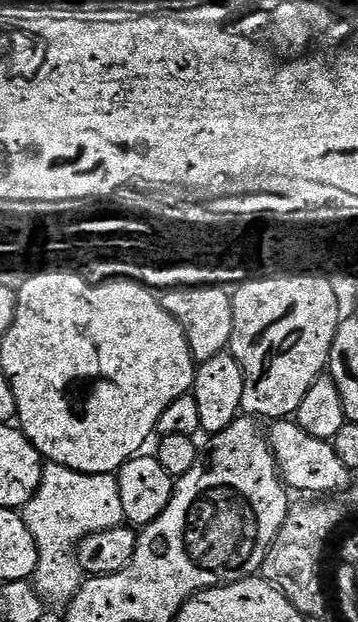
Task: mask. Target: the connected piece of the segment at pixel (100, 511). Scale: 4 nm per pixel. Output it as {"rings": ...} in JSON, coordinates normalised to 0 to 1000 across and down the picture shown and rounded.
{"rings":[[[131,744],[117,756],[117,783],[112,794],[92,797],[67,818],[73,844],[89,852],[89,865],[101,865],[106,879],[106,908],[89,928],[89,937],[117,963],[142,971],[182,974],[196,963],[226,949],[235,921],[218,908],[218,873],[246,859],[268,859],[291,852],[344,847],[352,828],[346,812],[335,809],[335,781],[327,764],[235,762],[165,746]]]}

